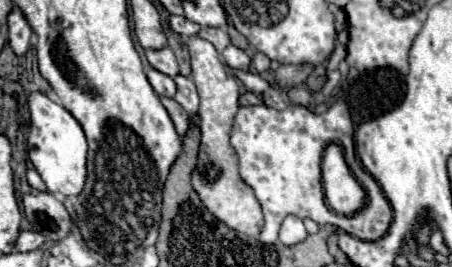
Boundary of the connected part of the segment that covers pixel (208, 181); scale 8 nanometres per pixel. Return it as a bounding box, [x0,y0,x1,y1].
[188,36,264,236]

